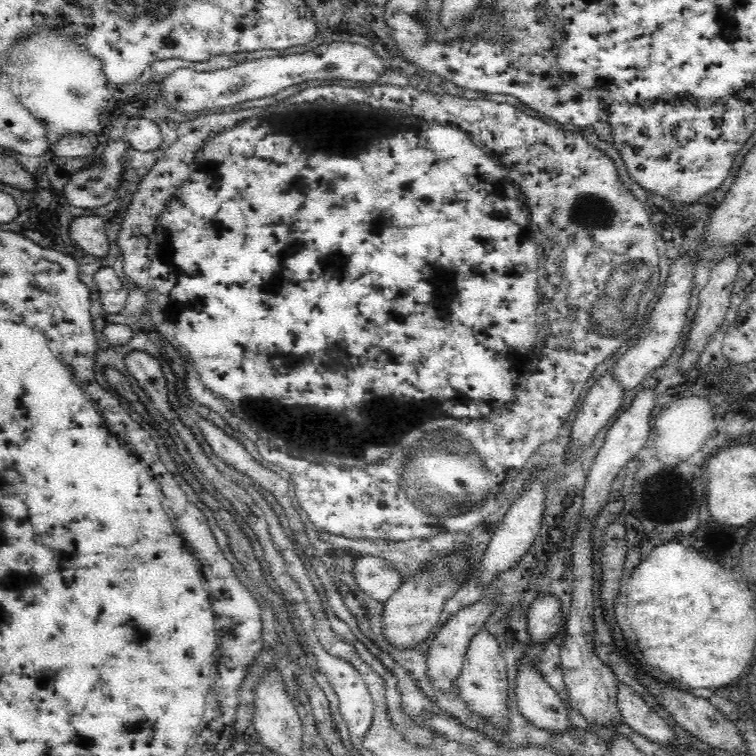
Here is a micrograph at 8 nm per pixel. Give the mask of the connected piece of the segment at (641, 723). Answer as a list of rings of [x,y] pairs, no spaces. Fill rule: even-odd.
[[[618,681],[616,705],[620,709],[621,720],[628,724],[634,732],[656,744],[672,744],[677,741],[676,733],[649,704],[642,700],[630,686]]]

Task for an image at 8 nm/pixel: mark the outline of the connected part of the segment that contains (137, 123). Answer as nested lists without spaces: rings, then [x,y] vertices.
[[[130,119],[126,124],[124,138],[134,150],[150,152],[156,150],[163,141],[160,127],[148,119]]]

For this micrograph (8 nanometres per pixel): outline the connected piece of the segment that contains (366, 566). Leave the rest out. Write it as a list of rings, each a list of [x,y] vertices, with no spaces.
[[[377,556],[360,557],[352,571],[360,590],[382,604],[402,584],[401,574],[387,560]]]

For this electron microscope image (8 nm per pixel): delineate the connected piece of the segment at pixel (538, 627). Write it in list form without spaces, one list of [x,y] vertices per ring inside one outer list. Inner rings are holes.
[[[536,594],[527,613],[527,628],[531,644],[537,646],[546,644],[564,628],[560,601],[553,594]]]

